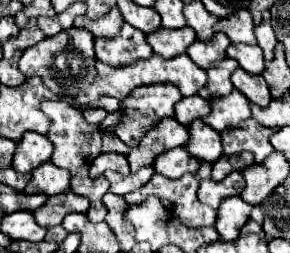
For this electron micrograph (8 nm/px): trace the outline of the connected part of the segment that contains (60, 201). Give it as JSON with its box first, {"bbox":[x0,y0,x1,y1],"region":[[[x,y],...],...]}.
{"bbox":[34,191,90,229],"region":[[[68,191],[68,193],[64,193],[64,197],[50,197],[46,201],[46,205],[42,205],[40,209],[34,211],[34,217],[36,217],[38,225],[48,229],[48,227],[60,225],[68,213],[74,213],[74,211],[86,213],[88,205],[90,205],[90,201],[86,197],[80,197],[72,191]]]}

